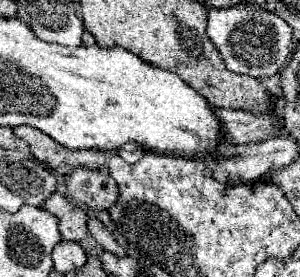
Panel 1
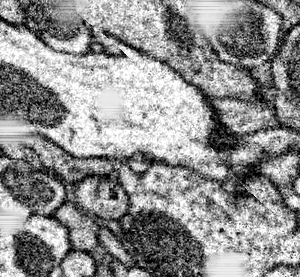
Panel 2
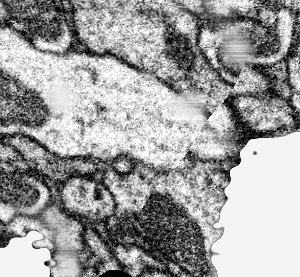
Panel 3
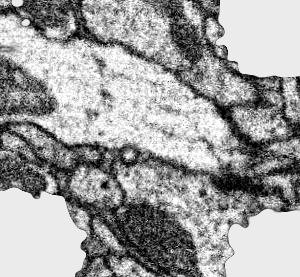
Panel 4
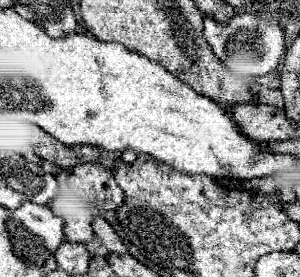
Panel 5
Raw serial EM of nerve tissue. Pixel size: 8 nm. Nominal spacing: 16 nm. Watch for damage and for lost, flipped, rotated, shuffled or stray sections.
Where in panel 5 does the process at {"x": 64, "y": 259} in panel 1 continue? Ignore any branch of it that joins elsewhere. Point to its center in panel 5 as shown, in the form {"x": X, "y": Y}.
{"x": 74, "y": 258}

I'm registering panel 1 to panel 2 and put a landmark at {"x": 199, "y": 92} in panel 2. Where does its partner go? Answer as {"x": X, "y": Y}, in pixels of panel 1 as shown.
{"x": 208, "y": 102}

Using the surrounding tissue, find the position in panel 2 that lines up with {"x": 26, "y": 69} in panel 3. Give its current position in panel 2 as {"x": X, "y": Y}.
{"x": 42, "y": 68}

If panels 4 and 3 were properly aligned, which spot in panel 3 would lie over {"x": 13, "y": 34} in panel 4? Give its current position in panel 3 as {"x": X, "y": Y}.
{"x": 6, "y": 45}

